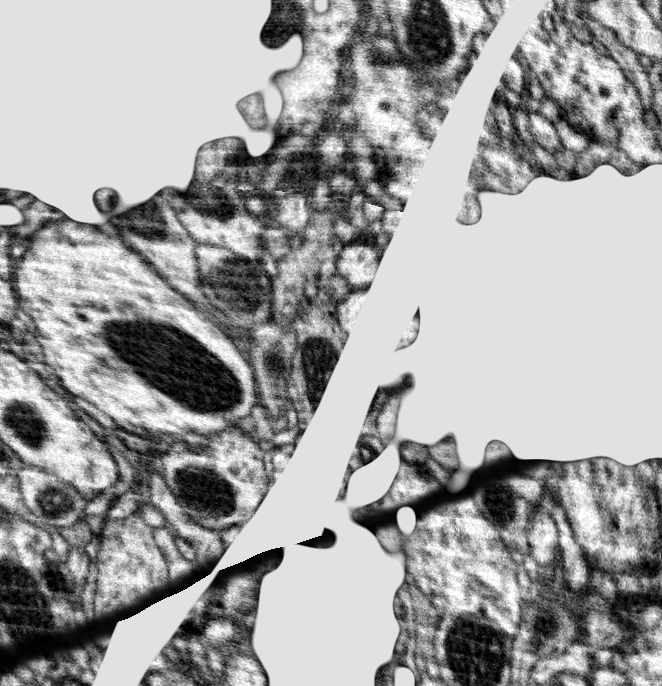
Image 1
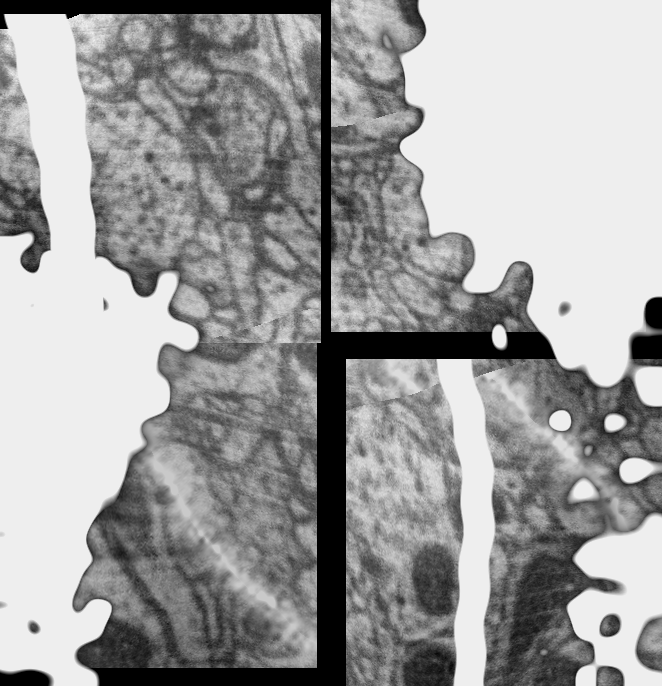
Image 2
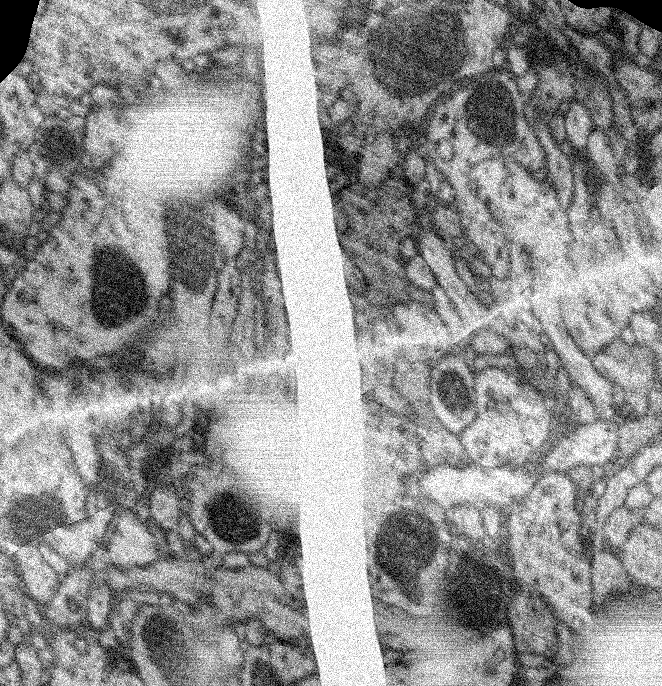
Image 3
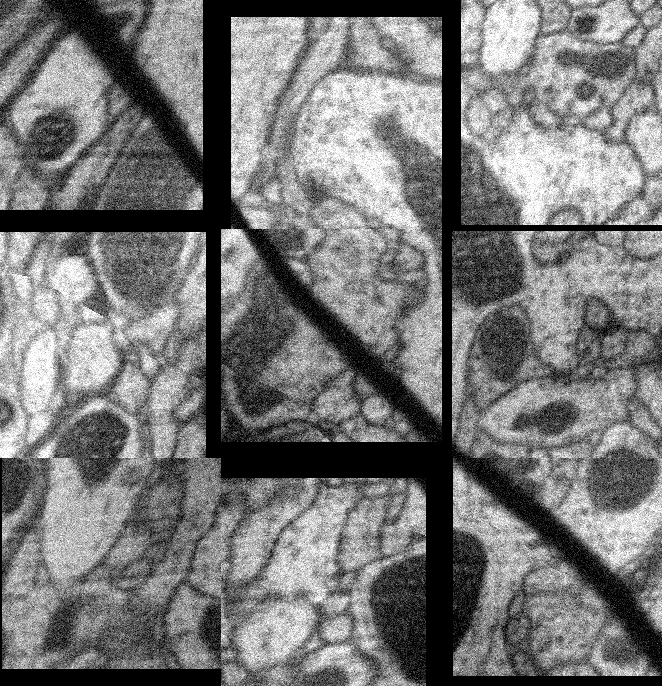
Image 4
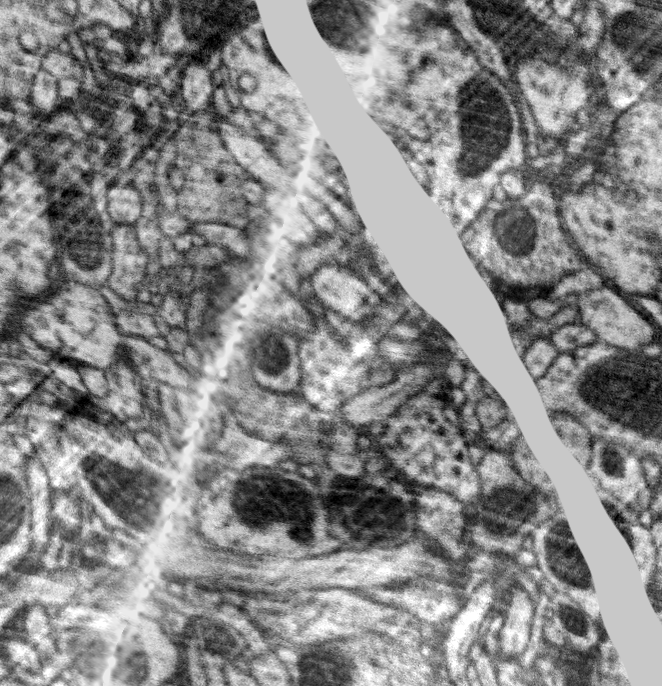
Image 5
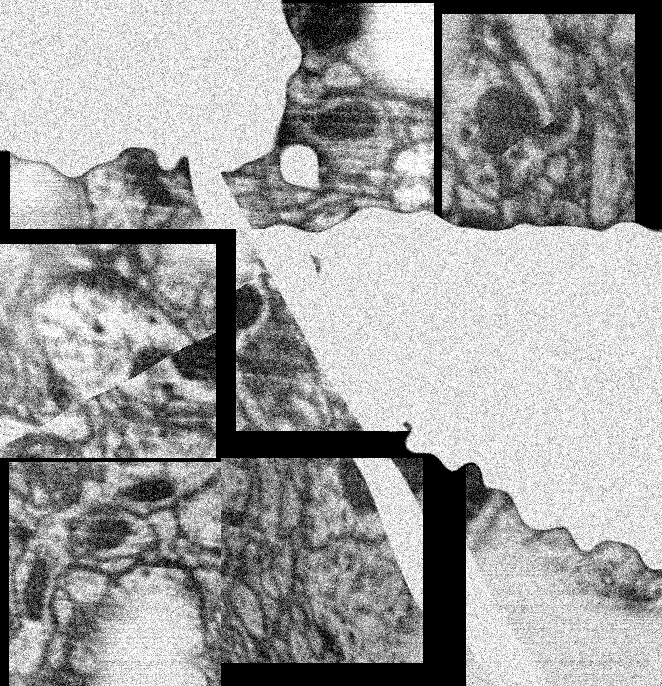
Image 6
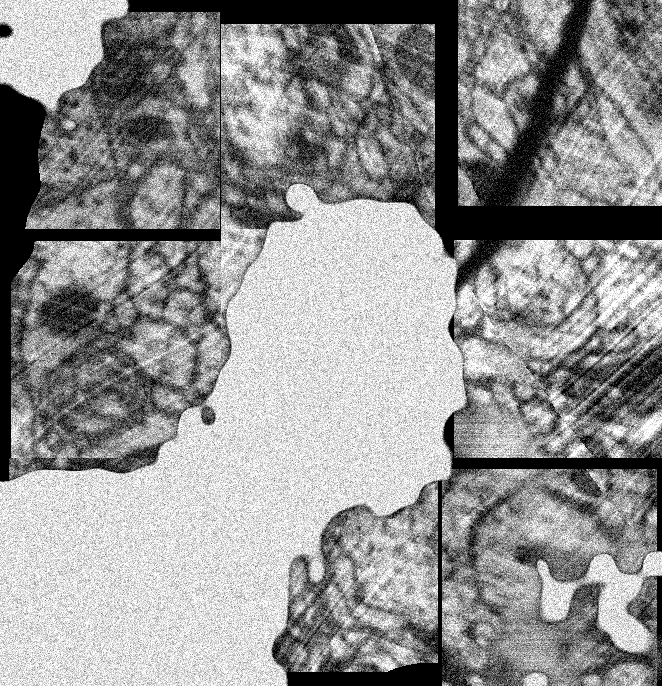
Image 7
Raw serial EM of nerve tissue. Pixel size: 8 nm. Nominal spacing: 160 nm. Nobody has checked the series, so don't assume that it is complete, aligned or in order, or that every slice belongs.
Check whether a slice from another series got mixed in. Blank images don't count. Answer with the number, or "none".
4

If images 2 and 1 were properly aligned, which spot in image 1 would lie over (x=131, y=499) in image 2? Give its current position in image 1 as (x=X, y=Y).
(x=173, y=241)

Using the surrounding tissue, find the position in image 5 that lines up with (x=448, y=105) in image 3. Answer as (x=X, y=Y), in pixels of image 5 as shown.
(x=239, y=52)

